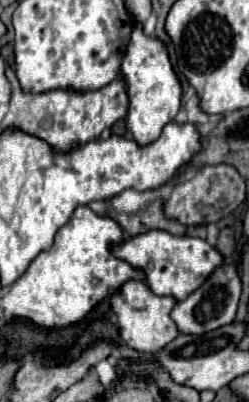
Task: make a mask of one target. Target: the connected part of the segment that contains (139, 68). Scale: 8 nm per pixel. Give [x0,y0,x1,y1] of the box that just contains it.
[121,23,181,147]

